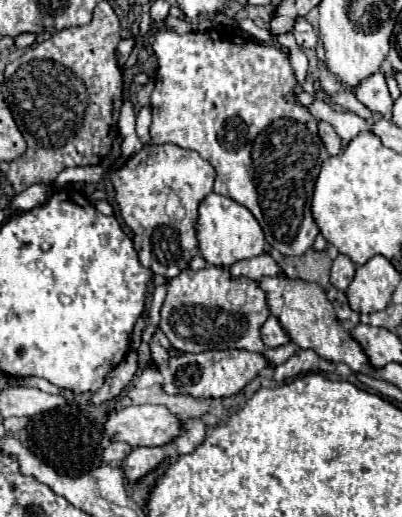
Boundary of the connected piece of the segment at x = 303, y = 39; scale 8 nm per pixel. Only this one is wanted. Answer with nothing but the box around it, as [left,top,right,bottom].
[293,20,319,50]

